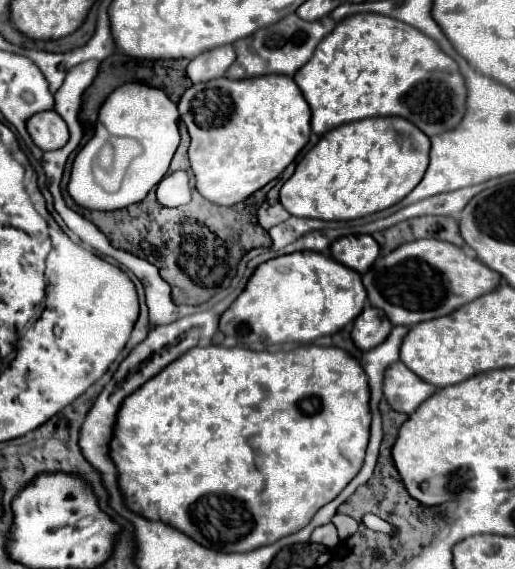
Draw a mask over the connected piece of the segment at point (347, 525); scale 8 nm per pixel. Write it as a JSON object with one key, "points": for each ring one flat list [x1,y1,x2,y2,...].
{"points":[[335,515,333,517,333,523,335,523,335,527,339,529,339,539,341,541,345,541,347,537,351,537,357,529,359,529,359,521,355,521,353,517,349,517,349,515]]}

